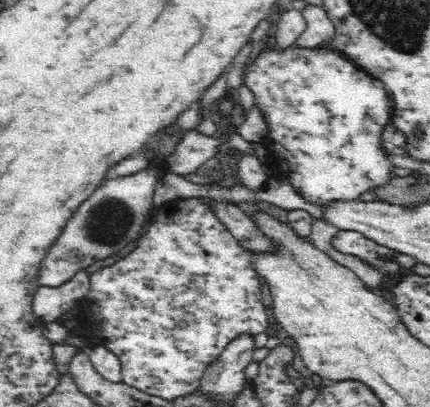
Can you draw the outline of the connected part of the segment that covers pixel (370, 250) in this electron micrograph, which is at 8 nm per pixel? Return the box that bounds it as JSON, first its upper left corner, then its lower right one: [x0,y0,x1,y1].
[332,230,399,274]

